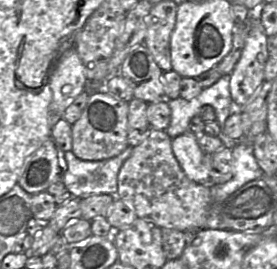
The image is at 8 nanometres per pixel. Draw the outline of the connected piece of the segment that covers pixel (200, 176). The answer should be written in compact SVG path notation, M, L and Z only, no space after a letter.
M186 132L173 138L172 151L185 175L191 181L211 184L209 155L201 150L193 133Z

